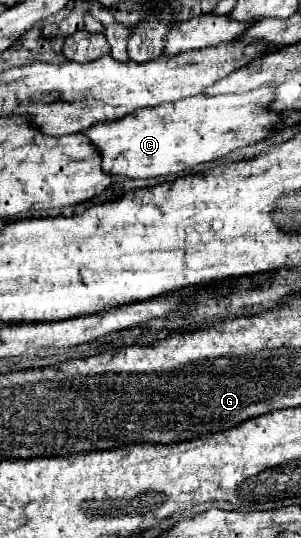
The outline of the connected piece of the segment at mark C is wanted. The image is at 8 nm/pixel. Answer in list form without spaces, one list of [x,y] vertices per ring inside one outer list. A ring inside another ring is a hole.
[[[272,84],[246,94],[182,98],[154,108],[136,110],[122,120],[94,124],[82,134],[98,148],[104,174],[126,178],[182,174],[198,164],[218,160],[236,148],[244,148],[270,136],[280,122],[280,114],[268,108],[272,98]]]

